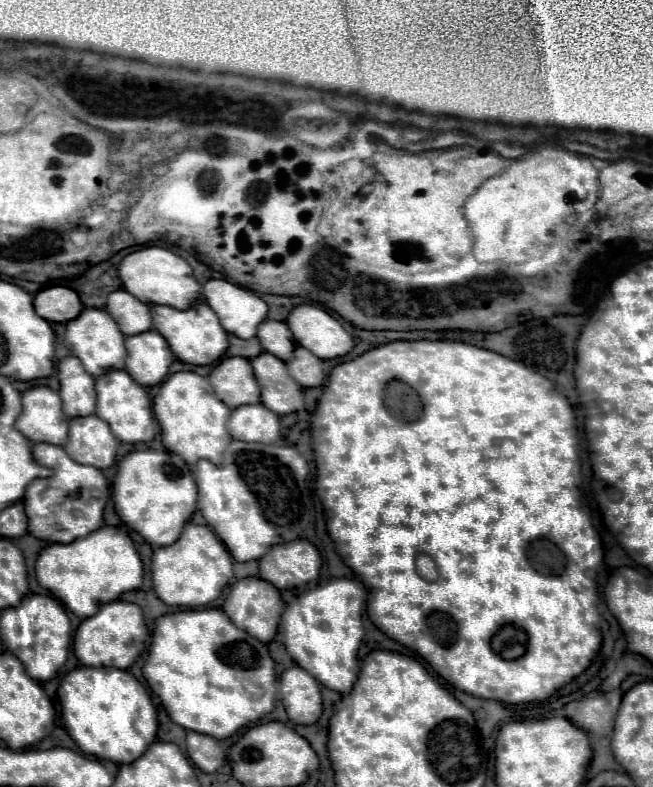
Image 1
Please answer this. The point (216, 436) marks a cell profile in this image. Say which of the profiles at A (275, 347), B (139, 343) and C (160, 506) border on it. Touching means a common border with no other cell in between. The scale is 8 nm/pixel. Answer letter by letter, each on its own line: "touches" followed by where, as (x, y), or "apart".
A: apart
B: touches (162, 381)
C: touches (178, 456)

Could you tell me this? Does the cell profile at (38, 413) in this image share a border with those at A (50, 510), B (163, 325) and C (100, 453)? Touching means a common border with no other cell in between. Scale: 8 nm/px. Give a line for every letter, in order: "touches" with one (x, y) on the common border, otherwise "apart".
A: touches (48, 442)
B: apart
C: touches (68, 432)

